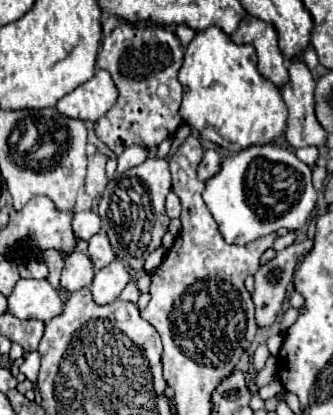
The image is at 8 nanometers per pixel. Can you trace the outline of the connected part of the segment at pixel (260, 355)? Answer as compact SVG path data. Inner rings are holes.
M261 344L256 349L253 355L253 366L257 370L257 372L259 372L260 369L265 366L265 363L270 356L271 355L266 344Z

